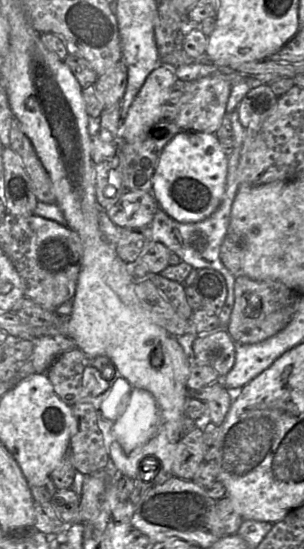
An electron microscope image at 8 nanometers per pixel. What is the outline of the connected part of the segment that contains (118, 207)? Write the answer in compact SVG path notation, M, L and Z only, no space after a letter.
M127 191L106 213L119 227L141 228L151 224L158 208L152 192Z

